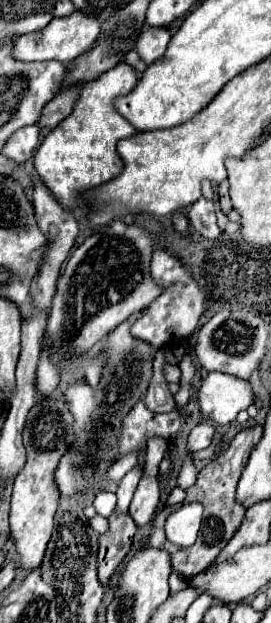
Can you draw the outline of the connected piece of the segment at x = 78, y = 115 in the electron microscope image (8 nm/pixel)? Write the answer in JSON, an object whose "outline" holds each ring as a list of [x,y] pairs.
{"outline":[[[119,62],[97,80],[87,82],[81,88],[79,100],[75,102],[71,114],[55,130],[51,130],[37,148],[33,160],[35,170],[63,206],[73,206],[81,200],[83,190],[109,182],[123,170],[123,160],[119,158],[115,144],[121,138],[133,136],[135,128],[113,108],[113,100],[131,92],[137,80],[139,74],[129,64]]]}

